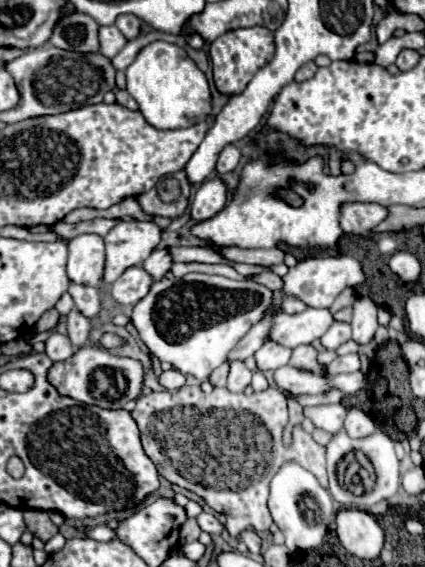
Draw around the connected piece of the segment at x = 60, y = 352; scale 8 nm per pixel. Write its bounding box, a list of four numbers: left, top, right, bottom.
[46,332,74,362]

